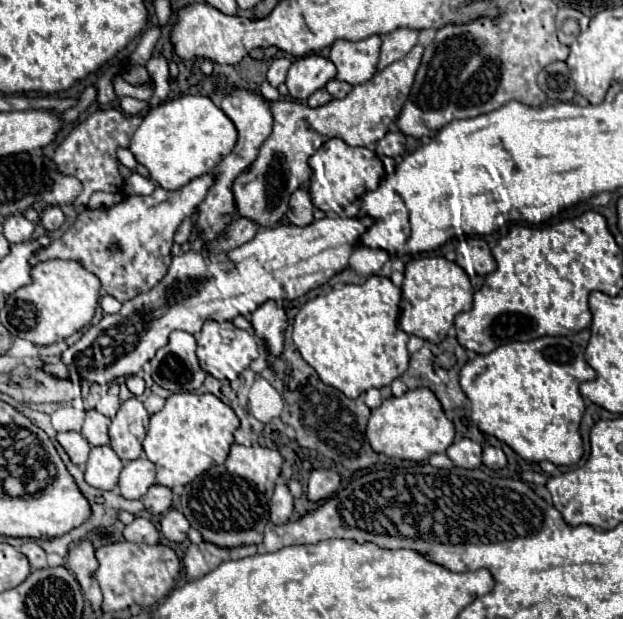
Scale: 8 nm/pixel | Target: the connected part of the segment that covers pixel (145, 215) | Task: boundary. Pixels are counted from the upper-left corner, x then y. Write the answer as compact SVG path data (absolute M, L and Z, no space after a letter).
M202 175L198 179L192 179L186 187L178 189L178 191L166 191L162 187L156 187L156 191L150 197L140 197L140 195L132 195L120 203L116 203L110 209L84 209L72 223L70 227L62 233L62 237L52 239L52 243L44 249L40 249L32 259L30 265L42 263L42 261L50 261L50 259L76 259L86 271L94 273L100 283L102 283L102 291L112 295L114 299L118 299L120 303L150 291L168 271L170 267L170 259L172 259L172 237L176 233L176 227L186 219L194 215L194 207L198 207L198 203L202 201L202 195L206 195L210 187L210 175Z

